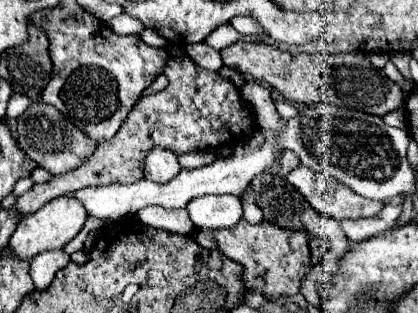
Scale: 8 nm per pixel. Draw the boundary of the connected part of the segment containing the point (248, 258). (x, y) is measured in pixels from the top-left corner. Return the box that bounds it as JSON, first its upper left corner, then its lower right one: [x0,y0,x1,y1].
[194,220,312,296]

